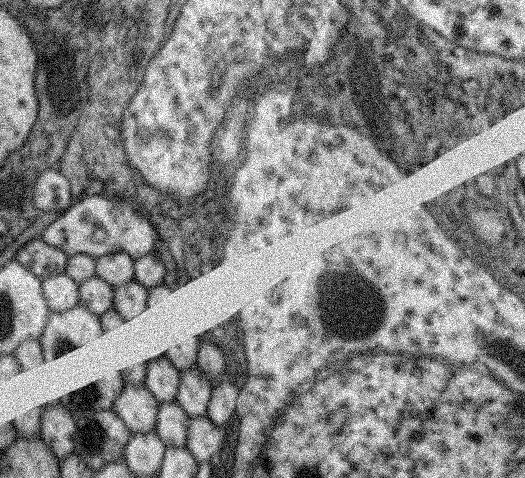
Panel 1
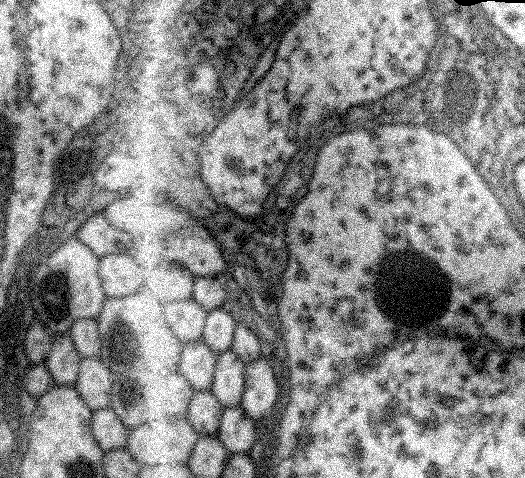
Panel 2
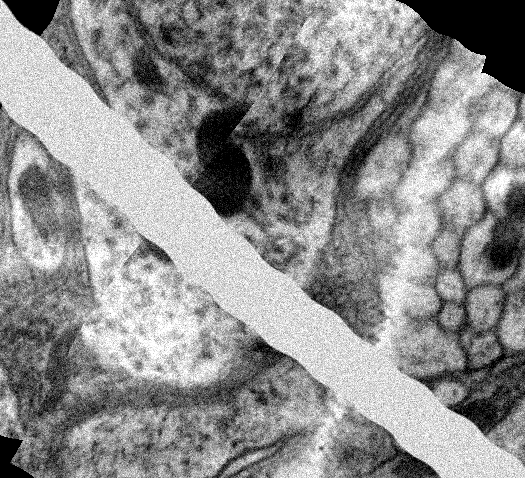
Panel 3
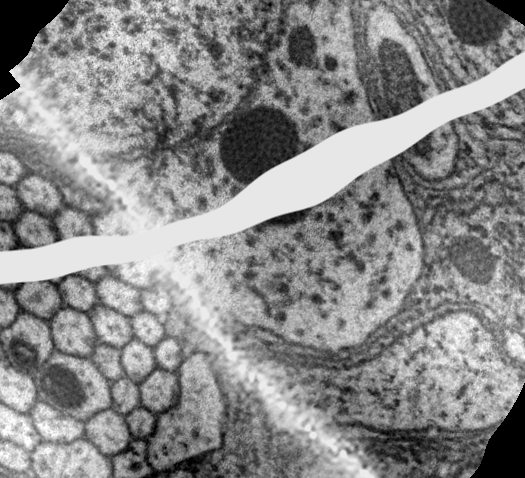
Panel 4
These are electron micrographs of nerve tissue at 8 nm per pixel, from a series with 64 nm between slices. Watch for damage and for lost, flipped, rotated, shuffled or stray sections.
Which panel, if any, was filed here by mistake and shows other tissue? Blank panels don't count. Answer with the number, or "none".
none

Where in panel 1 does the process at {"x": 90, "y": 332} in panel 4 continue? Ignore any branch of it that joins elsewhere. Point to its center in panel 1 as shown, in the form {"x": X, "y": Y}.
{"x": 138, "y": 409}

